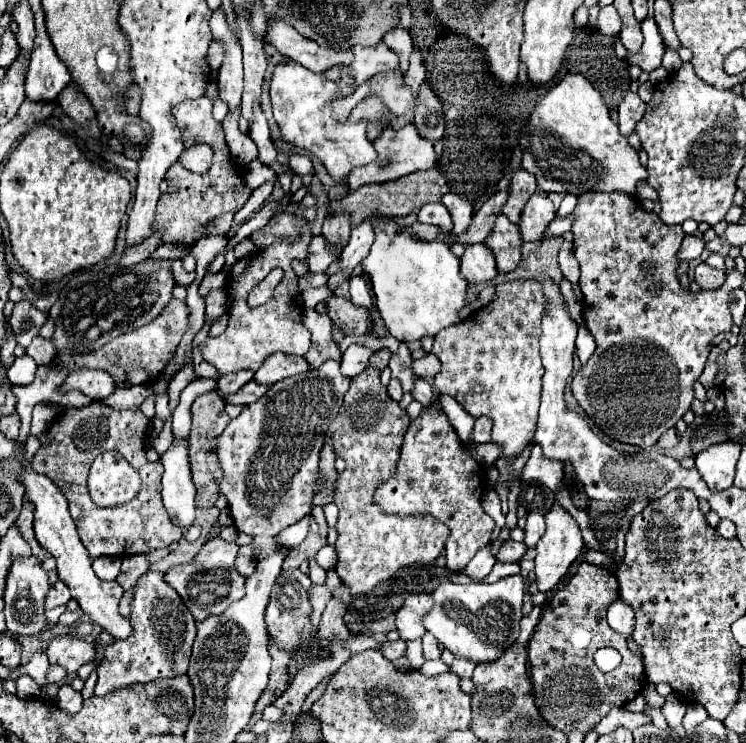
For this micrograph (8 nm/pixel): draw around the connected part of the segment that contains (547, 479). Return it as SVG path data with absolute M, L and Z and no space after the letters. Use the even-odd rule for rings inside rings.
M535 444L531 450L531 458L527 460L521 472L521 480L523 482L541 482L541 484L547 484L547 488L551 488L553 492L557 492L561 478L563 478L563 464L559 464L557 460L547 460L539 444Z

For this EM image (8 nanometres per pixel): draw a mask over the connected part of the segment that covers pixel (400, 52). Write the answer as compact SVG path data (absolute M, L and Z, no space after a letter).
M395 26L395 30L387 32L387 36L383 38L385 46L389 50L393 50L399 56L399 68L401 72L407 72L409 68L409 56L413 52L413 40L409 36L409 32L405 32L401 26Z

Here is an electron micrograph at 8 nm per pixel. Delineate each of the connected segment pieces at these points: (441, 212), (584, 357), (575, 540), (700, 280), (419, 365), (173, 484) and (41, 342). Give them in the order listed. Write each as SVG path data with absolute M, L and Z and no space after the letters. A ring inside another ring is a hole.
M429 202L419 210L419 222L423 224L433 224L433 226L443 226L441 230L451 230L453 222L449 216L449 210L441 202Z
M581 326L579 334L577 334L577 356L579 356L581 364L585 364L593 352L595 352L595 340L589 334L589 330L585 326Z
M553 504L553 508L545 514L545 522L547 522L547 530L541 536L541 540L537 542L537 556L535 556L535 574L537 574L537 588L539 592L549 592L551 588L555 588L555 584L567 574L569 566L577 560L577 556L583 550L583 536L579 530L579 524L575 522L575 518L561 506L561 504Z
M701 262L695 268L695 282L703 288L703 290L715 290L725 282L725 272L723 270L715 270L711 266L707 266L705 262Z
M427 354L427 356L419 358L419 360L413 360L411 368L413 368L415 376L431 378L431 376L435 376L439 372L441 364L439 364L439 358L435 358L435 354Z
M173 438L169 450L161 456L161 464L165 468L163 482L161 482L163 484L163 504L165 504L171 520L177 526L187 528L195 520L195 484L191 480L191 468L189 468L189 440Z
M36 336L26 349L26 354L31 356L38 366L41 366L52 363L56 357L57 350L52 341Z

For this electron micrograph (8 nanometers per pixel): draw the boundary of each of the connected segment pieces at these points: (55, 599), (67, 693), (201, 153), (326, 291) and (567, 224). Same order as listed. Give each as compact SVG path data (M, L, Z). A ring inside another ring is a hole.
M57 582L51 586L49 594L47 594L47 600L45 600L45 610L51 610L55 606L61 606L61 604L67 604L69 602L69 588L63 584L63 582Z
M61 686L59 688L59 692L57 692L57 706L61 708L61 710L65 710L65 712L69 712L69 714L73 714L73 712L79 712L81 710L81 702L83 702L83 698L81 698L81 692L77 692L77 690L73 690L71 686Z
M199 144L185 150L181 154L181 162L191 172L205 172L211 166L211 156L213 156L211 148L205 148L205 144Z
M321 286L321 288L311 288L303 292L303 300L305 300L305 308L315 308L319 302L325 302L329 296L333 294L333 290L329 286Z
M569 214L567 217L556 218L547 227L544 236L562 236L565 232L570 231L573 223L573 214Z

